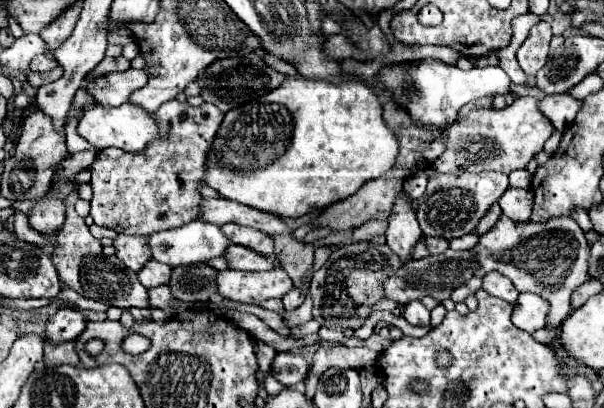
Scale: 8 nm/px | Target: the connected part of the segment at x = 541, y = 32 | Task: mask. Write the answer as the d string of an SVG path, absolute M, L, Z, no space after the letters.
M541 20L537 22L527 40L521 44L519 52L517 52L517 60L519 60L519 66L523 68L523 72L529 76L527 84L533 86L535 84L535 72L541 70L547 62L547 50L549 50L549 40L551 40L551 24Z

